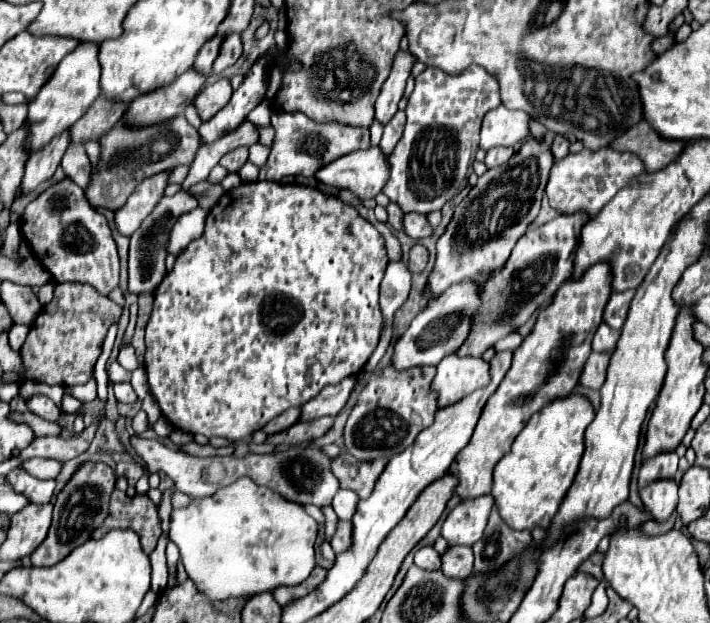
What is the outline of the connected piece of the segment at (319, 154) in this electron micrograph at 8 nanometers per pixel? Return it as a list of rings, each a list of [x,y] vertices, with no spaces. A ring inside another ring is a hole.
[[[273,113],[271,125],[275,127],[275,145],[271,147],[269,161],[259,171],[259,181],[281,181],[287,175],[311,177],[323,165],[343,157],[351,151],[369,147],[369,129],[341,125],[341,123],[313,123],[303,113]]]

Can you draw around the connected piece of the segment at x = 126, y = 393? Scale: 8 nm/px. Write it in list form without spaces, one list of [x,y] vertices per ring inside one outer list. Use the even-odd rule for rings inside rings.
[[[117,383],[113,387],[113,393],[115,393],[115,399],[119,403],[135,403],[137,401],[137,395],[129,383]]]

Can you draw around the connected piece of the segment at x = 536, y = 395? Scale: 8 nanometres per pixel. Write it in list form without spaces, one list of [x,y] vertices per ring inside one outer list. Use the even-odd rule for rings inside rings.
[[[603,261],[579,281],[565,281],[551,303],[539,313],[533,331],[525,337],[523,345],[513,351],[513,365],[501,381],[499,389],[487,401],[471,441],[459,451],[451,473],[459,479],[455,493],[461,499],[475,499],[491,493],[493,467],[511,449],[515,437],[527,425],[529,417],[555,399],[563,399],[573,393],[579,383],[583,365],[591,355],[591,339],[601,325],[603,309],[611,295],[611,267]]]

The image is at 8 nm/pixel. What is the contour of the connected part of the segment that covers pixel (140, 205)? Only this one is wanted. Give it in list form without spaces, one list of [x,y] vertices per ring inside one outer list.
[[[159,173],[157,177],[149,177],[137,189],[131,193],[127,203],[115,211],[115,227],[121,235],[129,237],[141,221],[153,211],[153,207],[163,197],[163,191],[167,187],[169,173]]]

